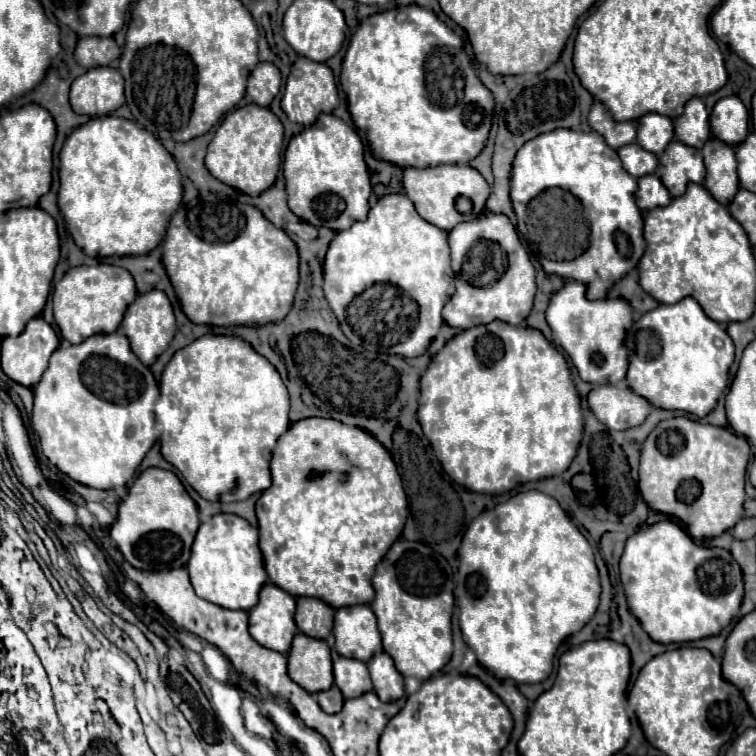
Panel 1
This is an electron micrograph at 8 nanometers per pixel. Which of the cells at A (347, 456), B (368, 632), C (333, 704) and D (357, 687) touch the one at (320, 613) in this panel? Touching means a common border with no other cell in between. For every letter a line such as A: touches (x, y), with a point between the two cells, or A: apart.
A: touches (319, 599)
B: touches (332, 623)
C: apart
D: apart

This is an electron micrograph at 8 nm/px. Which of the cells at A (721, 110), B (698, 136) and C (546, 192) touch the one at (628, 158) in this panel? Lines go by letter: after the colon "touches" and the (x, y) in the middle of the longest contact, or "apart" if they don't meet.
A: apart
B: apart
C: touches (622, 165)

